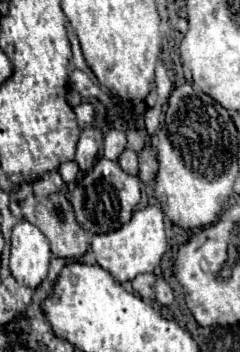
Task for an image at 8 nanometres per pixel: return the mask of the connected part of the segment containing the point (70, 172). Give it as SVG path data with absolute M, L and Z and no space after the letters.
M66 162L66 164L62 164L62 166L58 168L58 172L60 172L60 178L64 180L64 184L68 186L70 182L74 182L74 180L76 180L76 176L78 176L80 168L78 168L78 164L76 164L76 162Z

